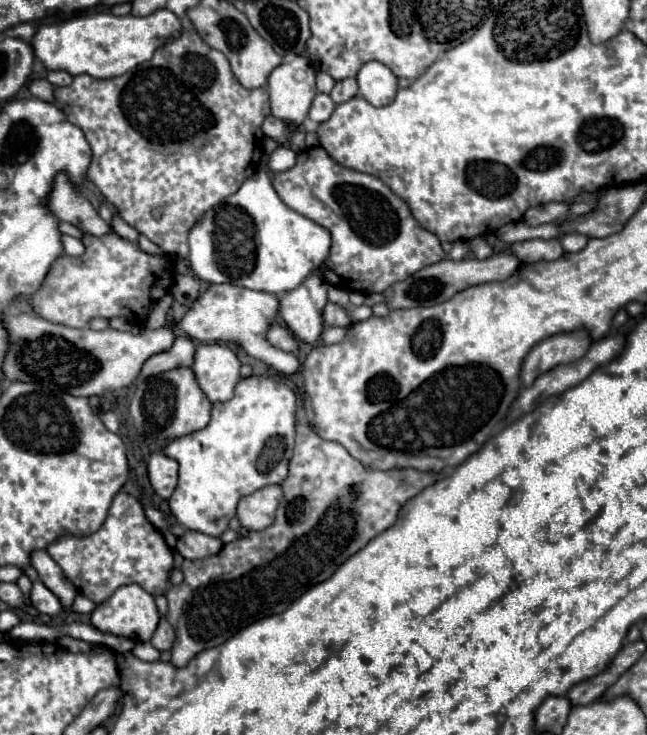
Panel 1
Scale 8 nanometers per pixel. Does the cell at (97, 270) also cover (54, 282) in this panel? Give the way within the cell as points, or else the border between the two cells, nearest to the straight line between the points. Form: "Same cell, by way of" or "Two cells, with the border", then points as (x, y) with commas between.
Same cell, by way of (75, 277)

